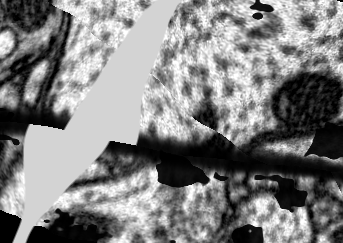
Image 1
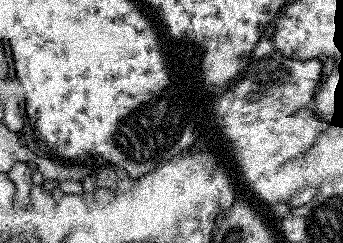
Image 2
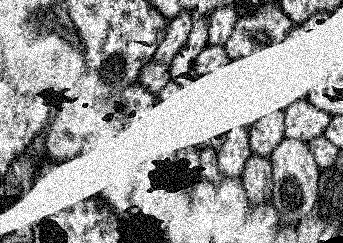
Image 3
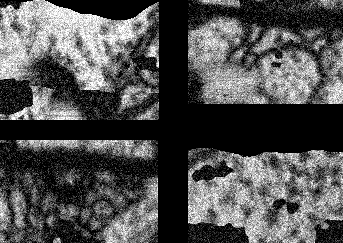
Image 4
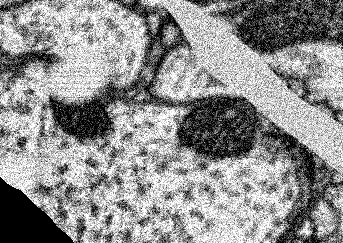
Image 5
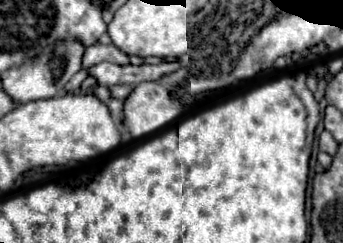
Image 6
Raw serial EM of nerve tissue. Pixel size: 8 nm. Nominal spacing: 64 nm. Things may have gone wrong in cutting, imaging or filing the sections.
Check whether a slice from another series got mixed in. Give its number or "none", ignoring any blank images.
3

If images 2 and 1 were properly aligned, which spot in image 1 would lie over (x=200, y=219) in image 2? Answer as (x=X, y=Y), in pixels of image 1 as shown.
(x=210, y=218)

